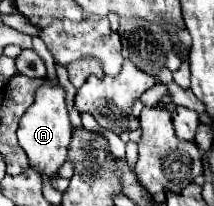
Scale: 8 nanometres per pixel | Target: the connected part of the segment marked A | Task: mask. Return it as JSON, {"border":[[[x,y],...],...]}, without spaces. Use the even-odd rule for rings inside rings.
{"border":[[[44,77],[42,87],[36,91],[34,103],[28,107],[28,111],[20,119],[20,127],[18,127],[20,147],[26,151],[30,165],[38,173],[46,173],[48,177],[56,177],[58,169],[66,161],[70,135],[72,135],[72,125],[70,125],[70,119],[68,119],[66,91],[60,83],[54,83],[52,79]]]}

